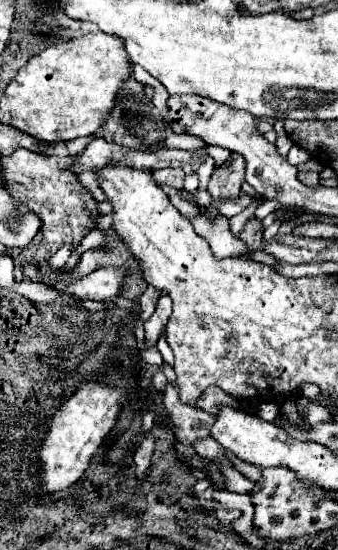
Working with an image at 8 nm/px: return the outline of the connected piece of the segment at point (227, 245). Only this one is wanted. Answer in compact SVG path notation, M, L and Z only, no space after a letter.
M199 211L193 219L189 219L195 233L201 235L209 245L213 255L217 255L217 259L229 257L229 255L251 255L253 249L247 247L241 239L237 239L231 229L229 229L229 219L223 215L215 215L215 217L205 217L205 211Z

